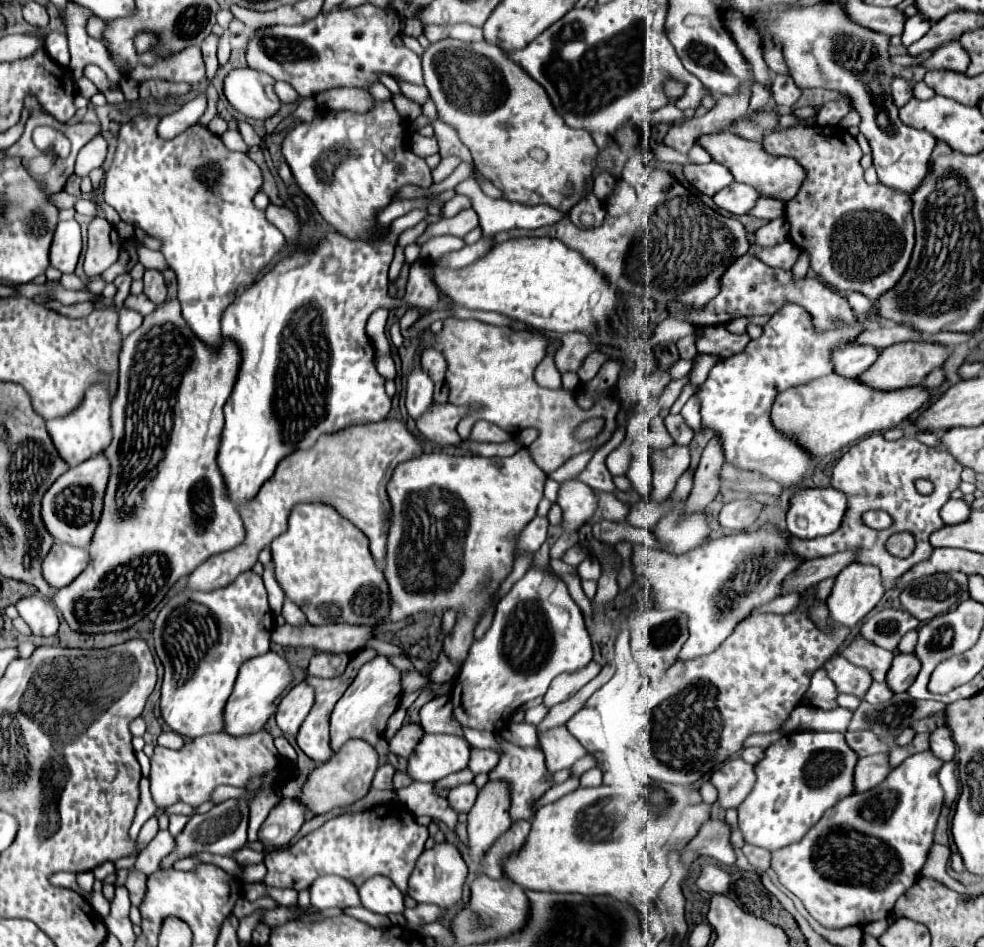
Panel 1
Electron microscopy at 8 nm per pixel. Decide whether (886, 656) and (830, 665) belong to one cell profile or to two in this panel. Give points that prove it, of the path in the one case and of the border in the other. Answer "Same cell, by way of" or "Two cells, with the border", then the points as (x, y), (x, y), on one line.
Two cells, with the border (841, 652), (841, 654), (849, 662), (852, 662), (855, 666), (860, 666), (863, 667), (865, 670), (868, 670), (868, 673), (871, 674), (874, 681)

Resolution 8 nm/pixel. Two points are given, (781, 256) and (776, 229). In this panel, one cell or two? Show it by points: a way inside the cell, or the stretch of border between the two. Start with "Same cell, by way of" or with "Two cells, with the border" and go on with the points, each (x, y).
Two cells, with the border (753, 244), (760, 249), (772, 249), (776, 245), (788, 241)

